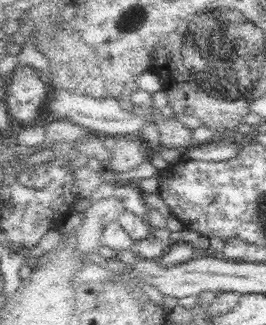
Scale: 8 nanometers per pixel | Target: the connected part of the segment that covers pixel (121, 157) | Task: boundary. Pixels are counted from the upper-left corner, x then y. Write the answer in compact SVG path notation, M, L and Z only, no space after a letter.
M139 135L116 137L117 146L111 164L107 164L107 170L111 170L112 176L116 172L125 172L137 168L145 160L146 142Z

